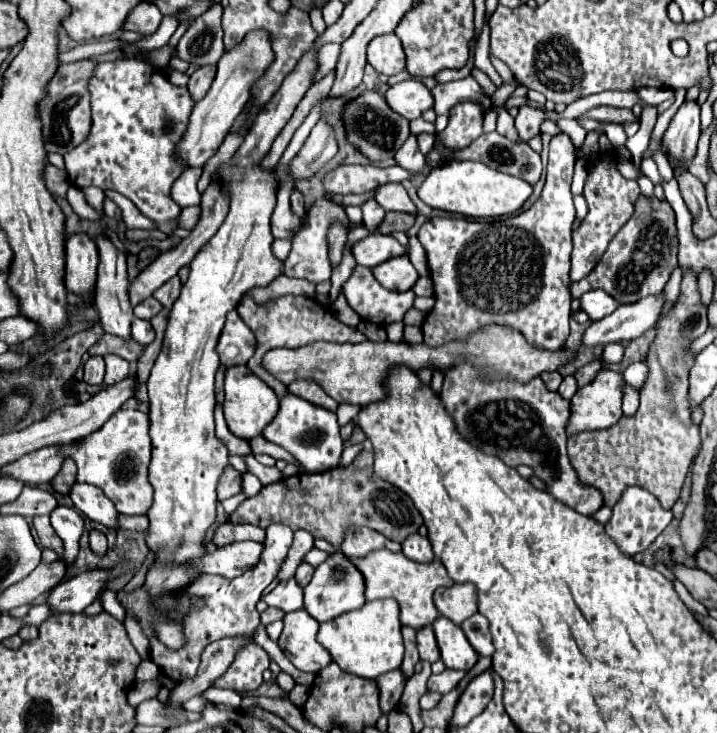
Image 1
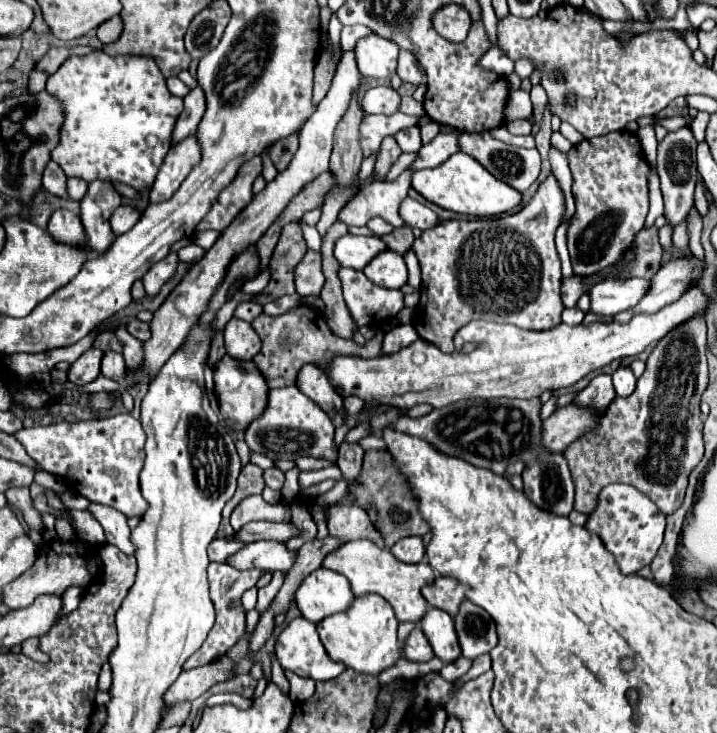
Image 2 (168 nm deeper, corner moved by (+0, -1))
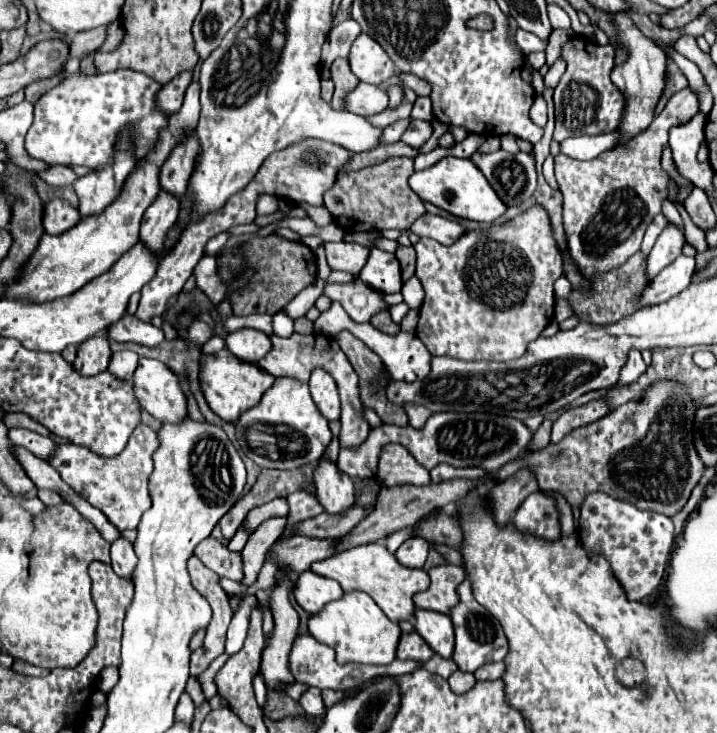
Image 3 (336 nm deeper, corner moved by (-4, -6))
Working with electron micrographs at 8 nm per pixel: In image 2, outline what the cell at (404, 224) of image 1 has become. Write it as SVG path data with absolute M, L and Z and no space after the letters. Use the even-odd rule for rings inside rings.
M400 227L400 229L394 229L392 233L384 235L382 241L388 245L388 249L404 255L412 247L414 235L412 235L412 229L410 227Z

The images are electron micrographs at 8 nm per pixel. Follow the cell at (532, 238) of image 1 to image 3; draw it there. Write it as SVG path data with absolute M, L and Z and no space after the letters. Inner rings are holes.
M534 204L506 224L468 230L450 246L420 238L418 244L414 244L414 250L418 256L416 276L426 292L416 336L432 356L450 356L458 360L512 360L522 356L528 342L536 340L552 320L556 302L554 282L562 276L562 258L544 206Z

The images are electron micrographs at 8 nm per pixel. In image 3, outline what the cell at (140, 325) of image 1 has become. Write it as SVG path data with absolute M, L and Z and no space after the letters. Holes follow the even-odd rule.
M126 314L124 318L120 318L120 322L108 326L108 338L116 340L116 342L134 342L134 344L142 344L142 346L158 346L164 340L164 332L152 324L140 322L136 318L132 318L130 314Z

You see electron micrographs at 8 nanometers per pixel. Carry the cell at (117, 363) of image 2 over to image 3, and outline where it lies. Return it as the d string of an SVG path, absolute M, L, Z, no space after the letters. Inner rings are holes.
M130 350L114 352L112 358L110 358L110 364L108 364L108 372L114 374L116 378L120 378L120 380L132 380L138 358L140 356L136 352L130 352Z

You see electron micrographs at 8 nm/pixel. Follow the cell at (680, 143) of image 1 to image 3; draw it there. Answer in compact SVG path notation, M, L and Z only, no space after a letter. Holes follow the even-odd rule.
M668 222L662 234L658 236L654 248L648 256L648 280L652 280L662 268L666 268L670 262L674 262L682 254L684 246L684 230L676 226L674 222Z

